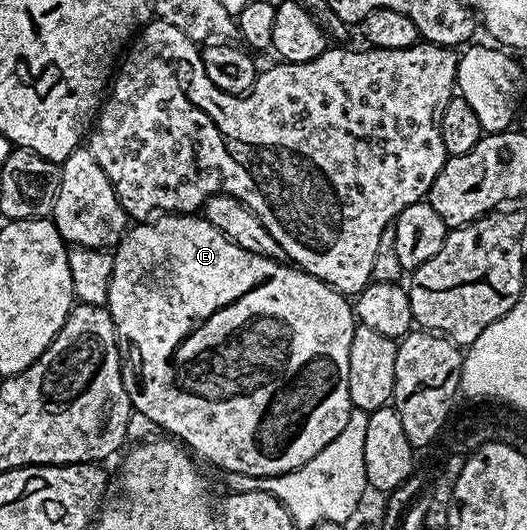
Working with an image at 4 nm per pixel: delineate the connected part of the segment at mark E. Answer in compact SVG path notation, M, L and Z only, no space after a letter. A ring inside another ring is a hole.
M162 214L149 222L135 223L113 253L112 282L108 286L105 307L109 308L112 322L124 345L122 377L130 395L131 409L144 414L155 429L163 428L166 431L163 433L186 445L195 457L203 456L208 463L222 468L223 473L239 472L245 476L279 476L296 470L320 454L320 450L324 450L324 446L328 446L328 442L344 430L344 422L348 422L352 411L348 394L348 354L352 350L356 317L351 301L343 293L297 266L270 260L267 256L252 254L236 246L236 242L220 234L216 226L198 214Z

